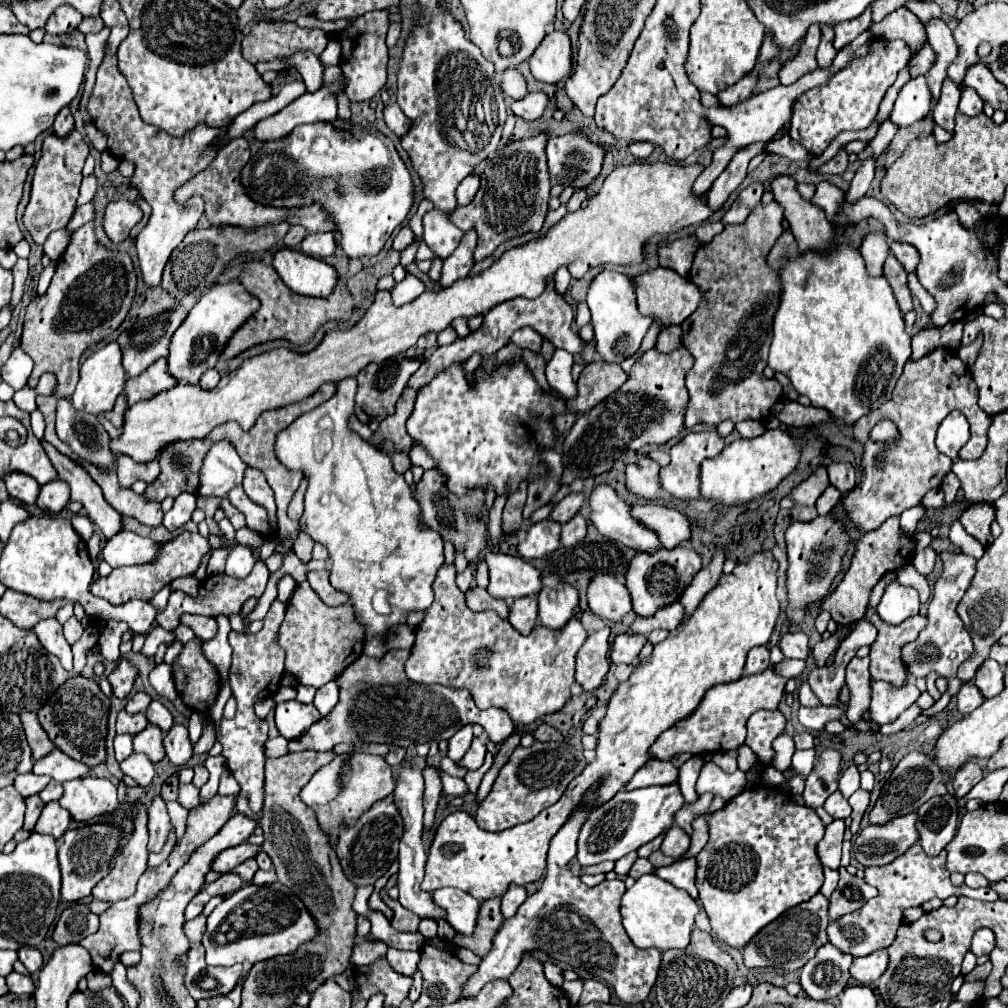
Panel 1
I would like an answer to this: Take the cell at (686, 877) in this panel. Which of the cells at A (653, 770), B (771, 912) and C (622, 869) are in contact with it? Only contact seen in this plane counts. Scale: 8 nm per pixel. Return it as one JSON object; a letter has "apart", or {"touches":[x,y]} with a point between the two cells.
{"A":"apart","B":{"touches":[695,879]},"C":"apart"}

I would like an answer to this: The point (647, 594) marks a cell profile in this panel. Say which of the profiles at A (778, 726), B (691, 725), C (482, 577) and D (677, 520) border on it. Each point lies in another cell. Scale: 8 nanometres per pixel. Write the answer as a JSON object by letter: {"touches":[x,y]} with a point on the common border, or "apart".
{"A":"apart","B":"apart","C":"apart","D":{"touches":[676,547]}}

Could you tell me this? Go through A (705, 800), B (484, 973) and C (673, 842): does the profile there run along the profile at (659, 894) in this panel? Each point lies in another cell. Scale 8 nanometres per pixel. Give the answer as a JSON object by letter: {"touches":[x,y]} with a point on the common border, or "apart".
{"A":"apart","B":{"touches":[627,932]},"C":"apart"}

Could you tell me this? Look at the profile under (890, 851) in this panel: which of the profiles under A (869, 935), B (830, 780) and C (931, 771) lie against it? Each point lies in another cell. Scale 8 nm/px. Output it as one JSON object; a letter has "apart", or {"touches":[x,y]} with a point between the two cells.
{"A":{"touches":[894,859]},"B":"apart","C":{"touches":[892,817]}}

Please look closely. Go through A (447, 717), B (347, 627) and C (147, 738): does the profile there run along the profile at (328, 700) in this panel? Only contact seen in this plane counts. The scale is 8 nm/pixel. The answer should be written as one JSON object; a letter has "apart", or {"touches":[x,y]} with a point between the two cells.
{"A":{"touches":[336,701]},"B":{"touches":[326,683]},"C":"apart"}

